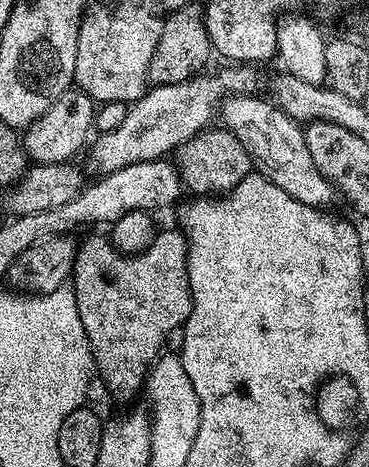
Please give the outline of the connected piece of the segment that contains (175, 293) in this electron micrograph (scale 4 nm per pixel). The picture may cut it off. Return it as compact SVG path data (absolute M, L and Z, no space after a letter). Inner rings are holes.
M158 230L150 247L137 255L123 254L106 236L104 239L101 235L89 235L77 243L71 286L75 293L75 305L79 309L79 321L93 354L96 374L99 379L101 375L110 397L121 403L142 394L149 368L162 350L167 333L184 328L193 308L187 277L187 241L184 230L176 230Z

